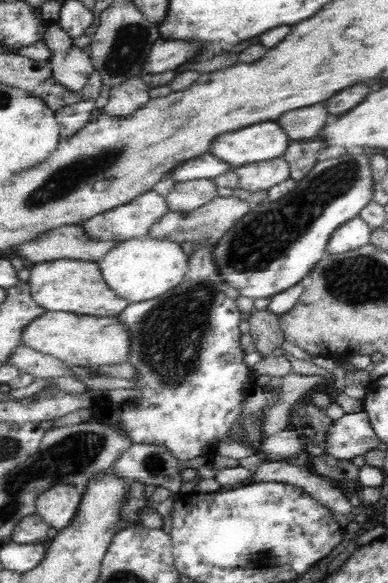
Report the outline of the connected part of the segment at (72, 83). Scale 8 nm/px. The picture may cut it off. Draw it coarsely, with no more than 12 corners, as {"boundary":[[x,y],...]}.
{"boundary":[[55,24],[43,41],[54,78],[82,89],[94,71],[88,48]]}

